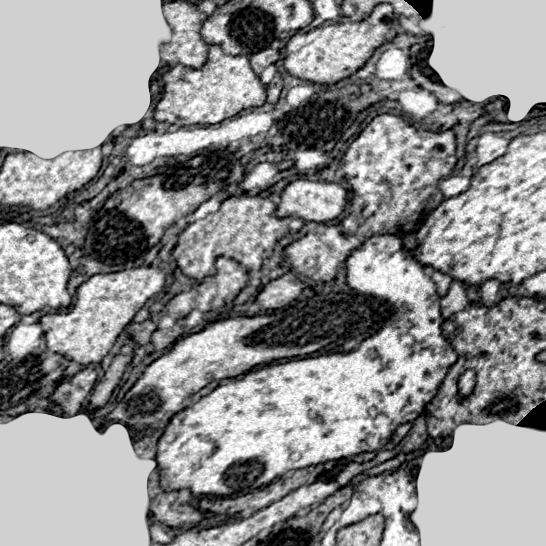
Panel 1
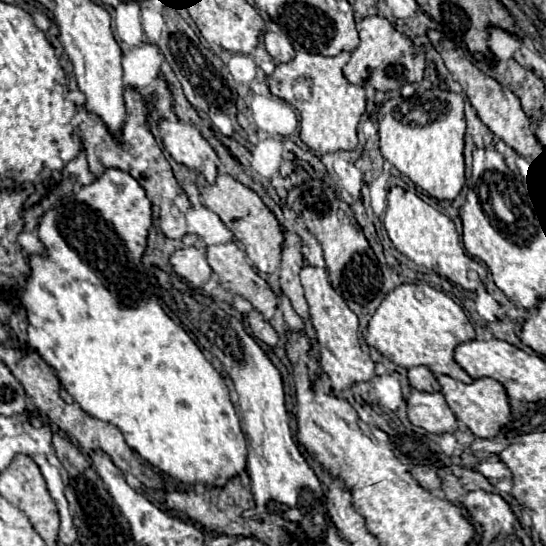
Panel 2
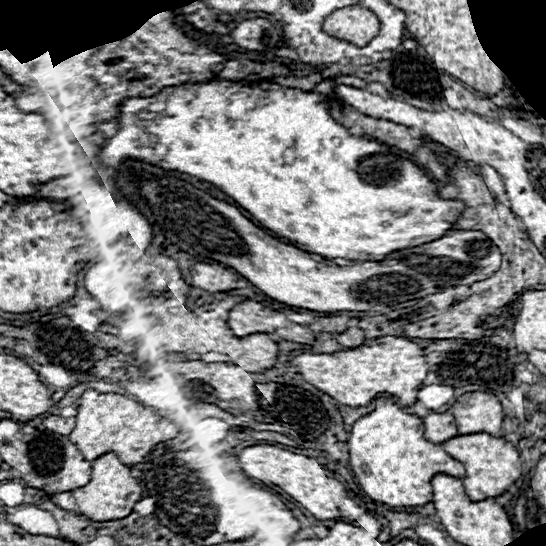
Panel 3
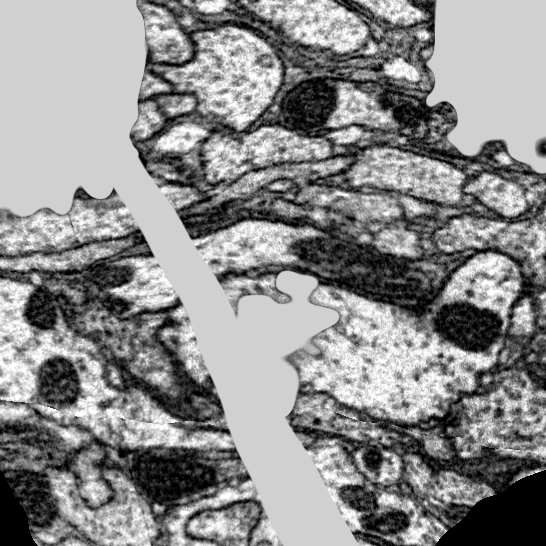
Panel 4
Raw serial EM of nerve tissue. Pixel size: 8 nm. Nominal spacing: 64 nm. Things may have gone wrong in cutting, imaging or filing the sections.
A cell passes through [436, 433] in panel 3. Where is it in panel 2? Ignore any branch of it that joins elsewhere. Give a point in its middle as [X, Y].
[422, 379]

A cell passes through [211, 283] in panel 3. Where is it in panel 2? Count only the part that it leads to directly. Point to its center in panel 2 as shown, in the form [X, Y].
[189, 265]

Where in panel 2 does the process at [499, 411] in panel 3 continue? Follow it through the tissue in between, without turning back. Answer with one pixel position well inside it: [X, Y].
[428, 411]

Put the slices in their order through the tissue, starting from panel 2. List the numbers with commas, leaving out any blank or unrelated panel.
2, 4, 1, 3

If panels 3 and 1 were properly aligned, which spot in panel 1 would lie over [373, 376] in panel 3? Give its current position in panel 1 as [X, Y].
[88, 314]

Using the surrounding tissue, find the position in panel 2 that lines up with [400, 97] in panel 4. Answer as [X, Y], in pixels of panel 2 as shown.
[328, 190]

